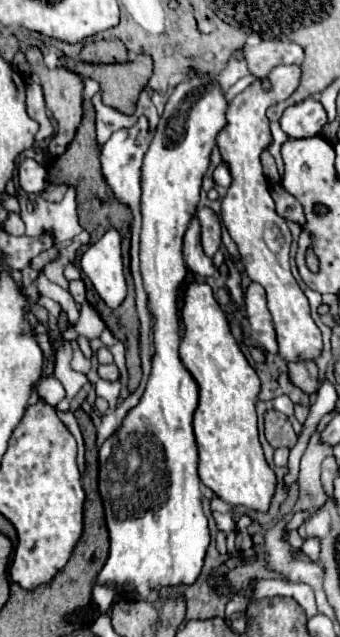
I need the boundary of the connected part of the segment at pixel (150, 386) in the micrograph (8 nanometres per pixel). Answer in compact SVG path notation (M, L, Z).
M190 68L190 74L184 82L180 82L174 92L170 94L166 108L160 116L156 134L152 138L152 144L144 156L144 164L142 164L142 234L140 234L140 272L142 272L142 280L144 280L144 288L148 292L148 306L150 312L156 318L156 326L154 326L154 346L156 346L156 354L152 358L152 374L148 378L146 390L142 400L138 402L138 406L134 406L128 416L124 418L120 430L110 436L102 448L100 448L100 494L104 500L104 510L106 510L106 524L110 530L110 554L108 560L104 564L104 568L98 574L98 582L110 582L116 588L116 594L122 596L124 600L142 600L148 598L150 592L156 590L156 586L174 586L174 584L192 584L200 570L202 570L202 562L204 562L204 554L206 548L210 544L210 534L208 534L208 520L202 512L202 494L200 494L200 478L196 472L196 464L198 464L198 450L196 450L196 442L194 442L194 432L192 432L192 414L198 406L198 386L194 386L194 378L190 378L190 372L182 366L180 356L178 356L178 344L180 344L180 336L178 336L178 294L180 294L180 286L182 280L186 278L186 266L184 266L184 258L182 258L182 236L186 232L186 226L190 222L190 218L196 214L196 206L200 200L200 188L202 188L202 178L210 166L210 154L216 146L216 136L226 128L228 120L226 120L226 110L228 110L228 102L224 98L224 92L220 88L218 82L208 80L206 74L198 72L196 68Z

